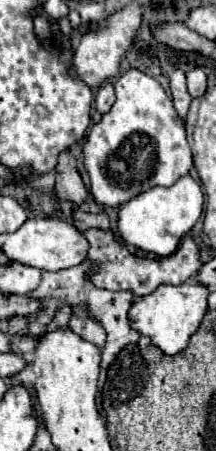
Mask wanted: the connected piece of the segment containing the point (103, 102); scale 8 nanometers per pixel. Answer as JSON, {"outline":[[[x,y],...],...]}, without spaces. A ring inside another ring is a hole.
{"outline":[[[106,84],[96,92],[96,110],[100,114],[108,114],[114,104],[114,86]]]}

